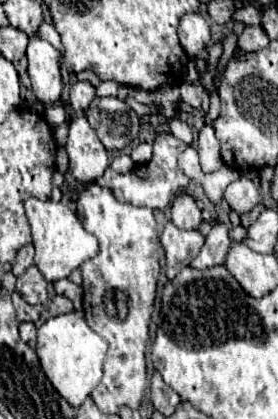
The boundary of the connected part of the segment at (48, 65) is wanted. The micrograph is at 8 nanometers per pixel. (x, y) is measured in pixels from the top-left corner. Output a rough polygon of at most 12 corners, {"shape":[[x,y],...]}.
{"shape":[[29,39],[27,73],[35,97],[47,105],[63,89],[59,51]]}

